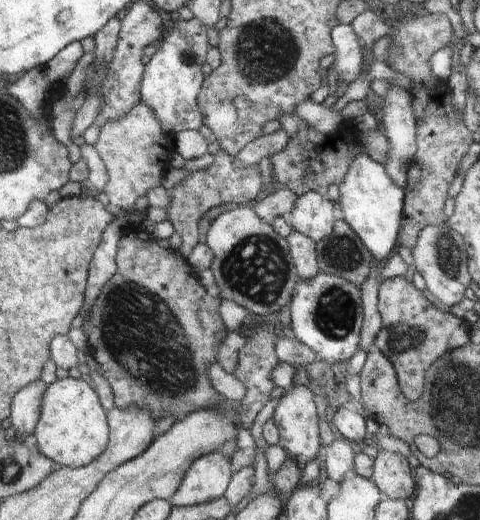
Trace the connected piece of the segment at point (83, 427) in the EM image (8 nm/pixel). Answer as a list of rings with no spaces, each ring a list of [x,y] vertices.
[[[66,377],[47,384],[42,396],[41,418],[32,441],[41,453],[63,467],[85,467],[107,448],[110,440],[105,412],[97,394],[85,380]]]

